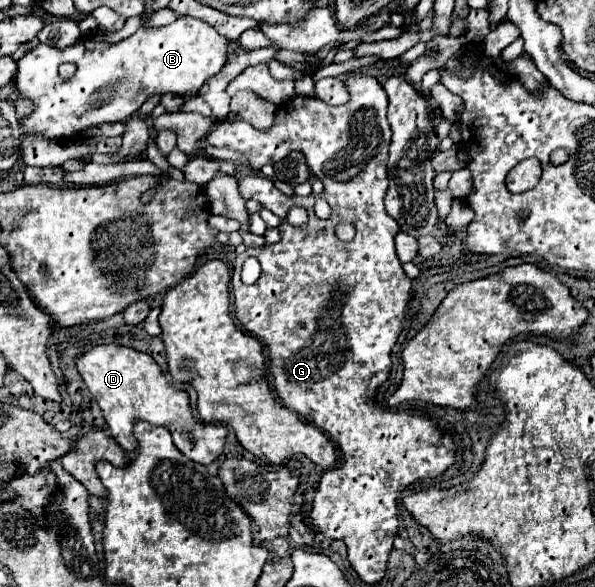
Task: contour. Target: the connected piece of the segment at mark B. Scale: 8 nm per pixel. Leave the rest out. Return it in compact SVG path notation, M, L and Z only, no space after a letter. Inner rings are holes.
M179 16L175 22L157 30L141 26L131 38L111 46L107 42L95 42L89 38L83 38L79 46L71 46L69 50L53 50L51 46L39 44L19 60L17 86L27 98L33 98L33 102L37 102L37 110L23 120L23 126L27 132L45 134L57 140L69 140L89 126L99 126L105 122L125 122L153 94L197 92L205 84L205 80L219 74L225 66L229 56L227 44L229 40L217 34L215 28L209 28L205 22L187 16ZM63 62L73 62L77 66L75 76L69 80L59 78L57 68Z

